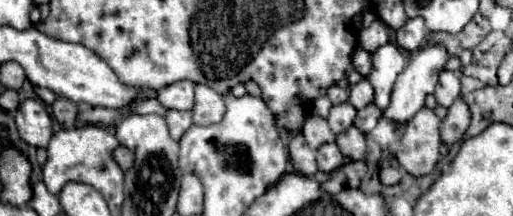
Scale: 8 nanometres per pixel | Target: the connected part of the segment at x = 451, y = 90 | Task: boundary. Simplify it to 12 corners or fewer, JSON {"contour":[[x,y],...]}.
{"contour":[[442,71],[434,97],[450,107],[460,97],[460,79]]}

